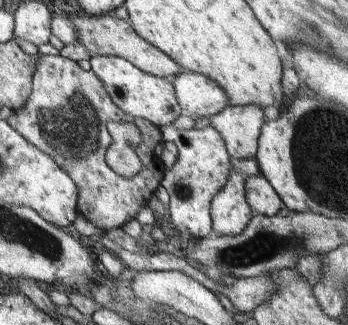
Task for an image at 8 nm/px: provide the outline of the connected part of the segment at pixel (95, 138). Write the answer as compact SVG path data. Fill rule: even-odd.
M38 54L35 72L33 73L33 84L29 93L27 102L23 107L36 107L36 99L38 99L38 107L42 109L38 115L40 121L40 129L42 129L42 137L46 139L46 143L58 153L62 155L62 159L54 161L74 180L77 187L77 213L82 214L84 219L90 221L102 229L106 234L111 230L125 230L127 224L135 219L140 208L147 205L152 194L155 193L161 184L162 178L165 176L166 167L162 163L161 153L163 152L163 135L160 128L145 119L138 119L142 141L135 147L136 153L142 162L142 169L138 175L131 178L125 178L114 173L105 160L105 151L111 144L111 135L108 131L108 122L134 122L134 118L124 113L108 95L102 82L98 76L92 71L86 71L80 67L78 62L57 55Z

